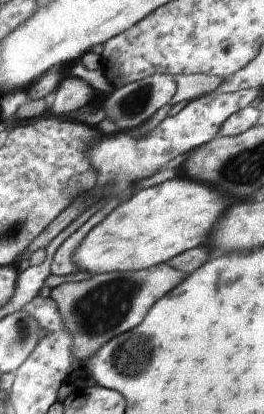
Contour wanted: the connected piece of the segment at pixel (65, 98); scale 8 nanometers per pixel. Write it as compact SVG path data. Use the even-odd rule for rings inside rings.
M70 77L61 82L54 95L54 106L49 114L63 117L77 111L89 103L94 103L98 97L92 86L80 78Z

